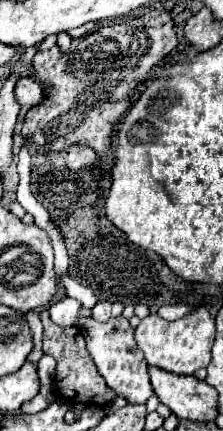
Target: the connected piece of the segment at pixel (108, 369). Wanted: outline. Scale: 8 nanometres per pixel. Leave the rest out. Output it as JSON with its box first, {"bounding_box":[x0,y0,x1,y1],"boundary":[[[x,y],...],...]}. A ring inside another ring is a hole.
{"bounding_box":[84,317,154,405],"boundary":[[[112,317],[106,323],[98,323],[98,321],[90,319],[84,327],[84,337],[86,337],[88,353],[94,359],[98,373],[104,377],[106,385],[118,397],[124,397],[130,405],[146,405],[146,401],[152,397],[154,391],[150,387],[148,363],[134,341],[134,329],[130,327],[128,319]]]}

